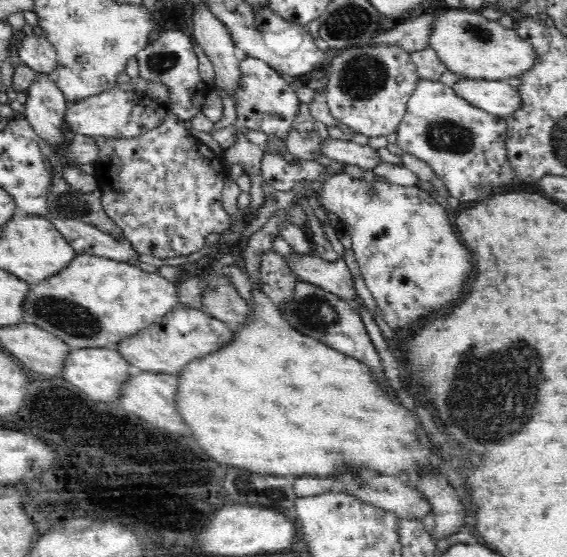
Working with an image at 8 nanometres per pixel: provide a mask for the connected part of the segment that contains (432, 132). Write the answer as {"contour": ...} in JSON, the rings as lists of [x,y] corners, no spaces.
{"contour":[[[421,80],[398,127],[397,144],[403,153],[412,154],[414,159],[427,162],[437,177],[445,183],[450,196],[464,203],[506,194],[511,191],[515,181],[521,181],[516,167],[513,167],[509,159],[508,131],[509,124],[506,117],[493,115],[480,107],[475,107],[465,99],[461,99],[452,87],[445,86],[441,82]]]}

